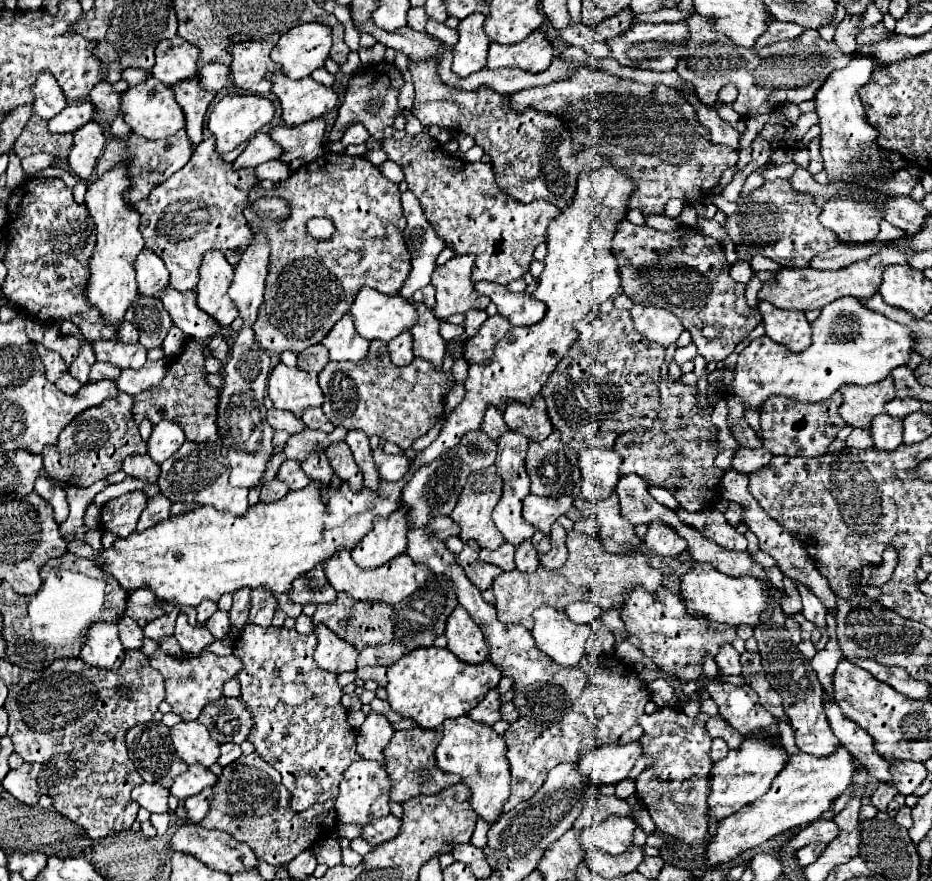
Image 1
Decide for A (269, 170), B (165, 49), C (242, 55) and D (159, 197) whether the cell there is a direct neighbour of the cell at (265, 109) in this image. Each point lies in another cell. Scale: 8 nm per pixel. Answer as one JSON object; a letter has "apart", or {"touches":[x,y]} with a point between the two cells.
{"A":"apart","B":"apart","C":{"touches":[255,94]},"D":{"touches":[214,146]}}

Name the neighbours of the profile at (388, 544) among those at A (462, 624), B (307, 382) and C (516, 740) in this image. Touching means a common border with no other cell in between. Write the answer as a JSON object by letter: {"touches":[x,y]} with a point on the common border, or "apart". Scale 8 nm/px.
{"A":"apart","B":"apart","C":{"touches":[406,541]}}

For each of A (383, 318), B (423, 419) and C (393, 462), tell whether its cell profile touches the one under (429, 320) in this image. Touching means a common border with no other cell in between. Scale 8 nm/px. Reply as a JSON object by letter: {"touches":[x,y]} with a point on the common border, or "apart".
{"A":{"touches":[416,312]},"B":{"touches":[428,360]},"C":"apart"}

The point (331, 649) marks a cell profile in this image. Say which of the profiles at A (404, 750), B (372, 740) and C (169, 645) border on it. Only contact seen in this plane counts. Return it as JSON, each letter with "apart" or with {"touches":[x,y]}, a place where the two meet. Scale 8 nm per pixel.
{"A":"apart","B":"apart","C":"apart"}

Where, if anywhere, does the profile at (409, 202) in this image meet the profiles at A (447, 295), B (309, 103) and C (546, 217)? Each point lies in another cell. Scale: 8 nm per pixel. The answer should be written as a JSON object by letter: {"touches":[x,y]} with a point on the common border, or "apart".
{"A":{"touches":[432,273]},"B":"apart","C":{"touches":[425,217]}}

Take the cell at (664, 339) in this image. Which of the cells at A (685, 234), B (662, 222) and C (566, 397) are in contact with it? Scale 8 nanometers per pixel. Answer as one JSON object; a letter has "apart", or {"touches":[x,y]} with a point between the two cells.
{"A":{"touches":[660,307]},"B":"apart","C":{"touches":[642,335]}}

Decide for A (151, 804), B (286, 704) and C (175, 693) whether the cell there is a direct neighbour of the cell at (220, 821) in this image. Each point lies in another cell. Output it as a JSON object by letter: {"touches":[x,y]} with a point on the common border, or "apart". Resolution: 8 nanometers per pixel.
{"A":"apart","B":{"touches":[286,787]},"C":"apart"}

